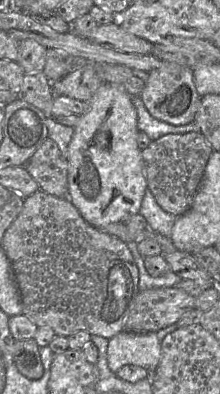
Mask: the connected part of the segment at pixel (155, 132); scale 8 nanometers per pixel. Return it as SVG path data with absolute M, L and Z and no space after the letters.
M131 96L131 101L137 112L137 128L139 131L145 133L151 141L154 141L166 134L199 131L198 126L194 122L175 126L152 117L147 111L140 96Z

